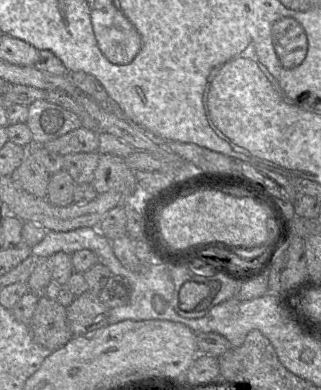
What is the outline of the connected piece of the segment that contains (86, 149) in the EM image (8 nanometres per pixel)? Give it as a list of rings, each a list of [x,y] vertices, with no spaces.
[[[81,127],[43,144],[49,152],[59,155],[95,153],[99,147],[98,133]]]

